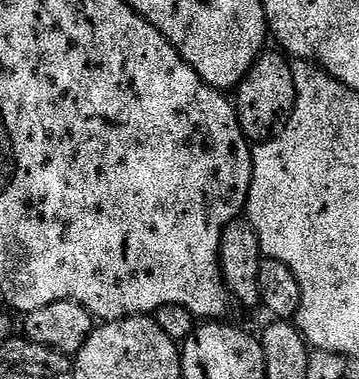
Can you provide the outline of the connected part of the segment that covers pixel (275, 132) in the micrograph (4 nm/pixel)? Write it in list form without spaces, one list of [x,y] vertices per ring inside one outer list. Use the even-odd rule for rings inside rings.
[[[282,53],[279,54],[260,54],[253,68],[237,87],[239,123],[246,138],[255,144],[267,142],[278,136],[287,126],[295,107],[295,81],[291,62]]]

